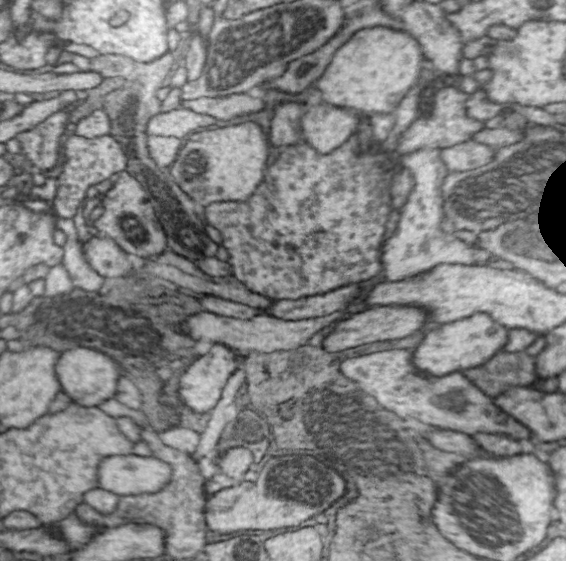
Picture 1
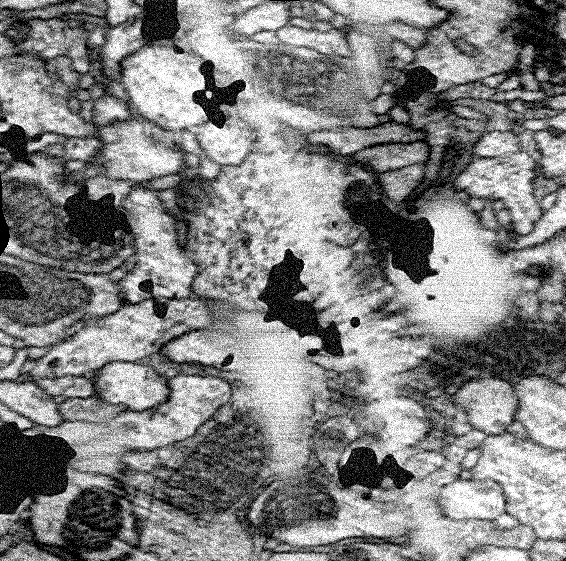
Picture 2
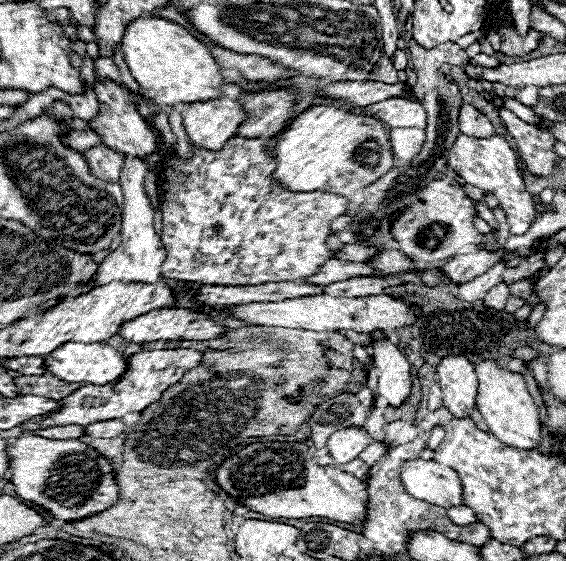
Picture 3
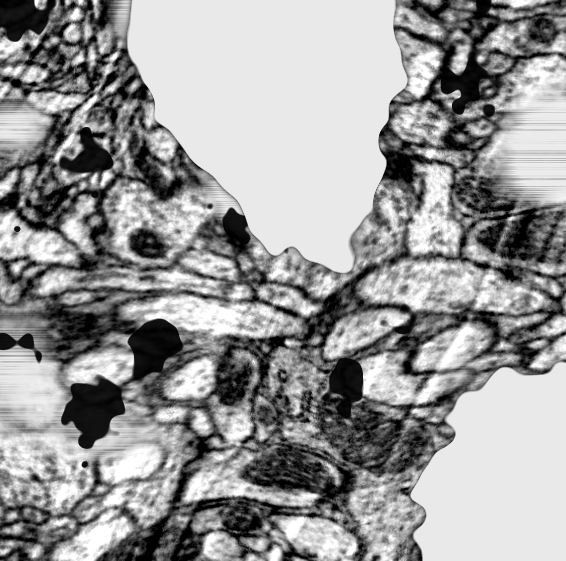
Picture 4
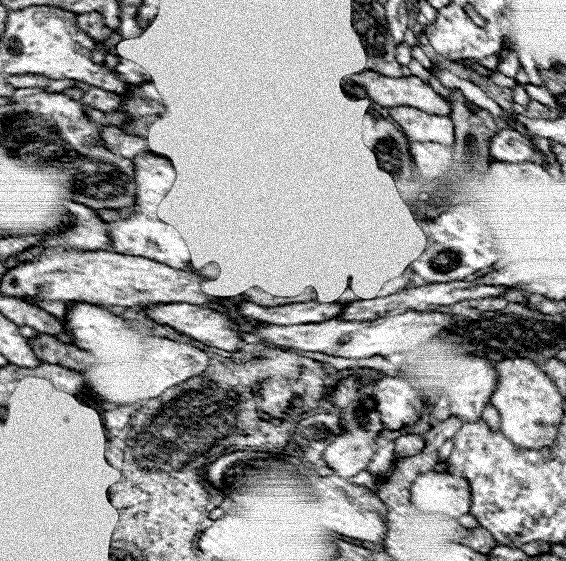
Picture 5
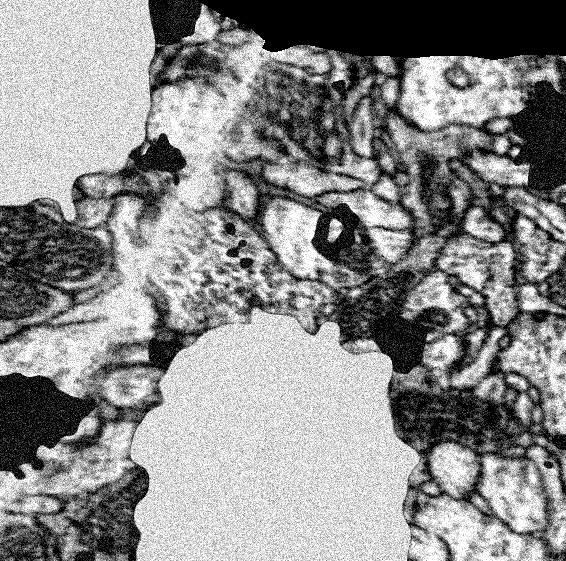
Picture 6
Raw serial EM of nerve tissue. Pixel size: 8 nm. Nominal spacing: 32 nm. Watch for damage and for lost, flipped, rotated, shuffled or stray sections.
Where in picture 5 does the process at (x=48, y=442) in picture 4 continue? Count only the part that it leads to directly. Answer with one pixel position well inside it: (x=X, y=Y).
(x=517, y=498)

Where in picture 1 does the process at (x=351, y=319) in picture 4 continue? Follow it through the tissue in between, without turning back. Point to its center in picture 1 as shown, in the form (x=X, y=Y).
(x=373, y=325)

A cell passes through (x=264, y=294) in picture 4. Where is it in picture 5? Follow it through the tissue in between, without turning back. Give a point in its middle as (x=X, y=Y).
(x=302, y=313)

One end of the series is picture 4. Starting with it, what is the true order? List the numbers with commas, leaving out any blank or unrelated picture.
4, 5, 2, 3, 1, 6

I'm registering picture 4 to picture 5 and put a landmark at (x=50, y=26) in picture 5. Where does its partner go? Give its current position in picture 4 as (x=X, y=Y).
(x=538, y=71)

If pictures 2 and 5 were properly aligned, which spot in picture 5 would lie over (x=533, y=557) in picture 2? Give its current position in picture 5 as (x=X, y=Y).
(x=488, y=560)

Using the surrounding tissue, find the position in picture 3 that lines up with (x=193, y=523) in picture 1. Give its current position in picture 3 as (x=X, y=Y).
(x=375, y=515)

